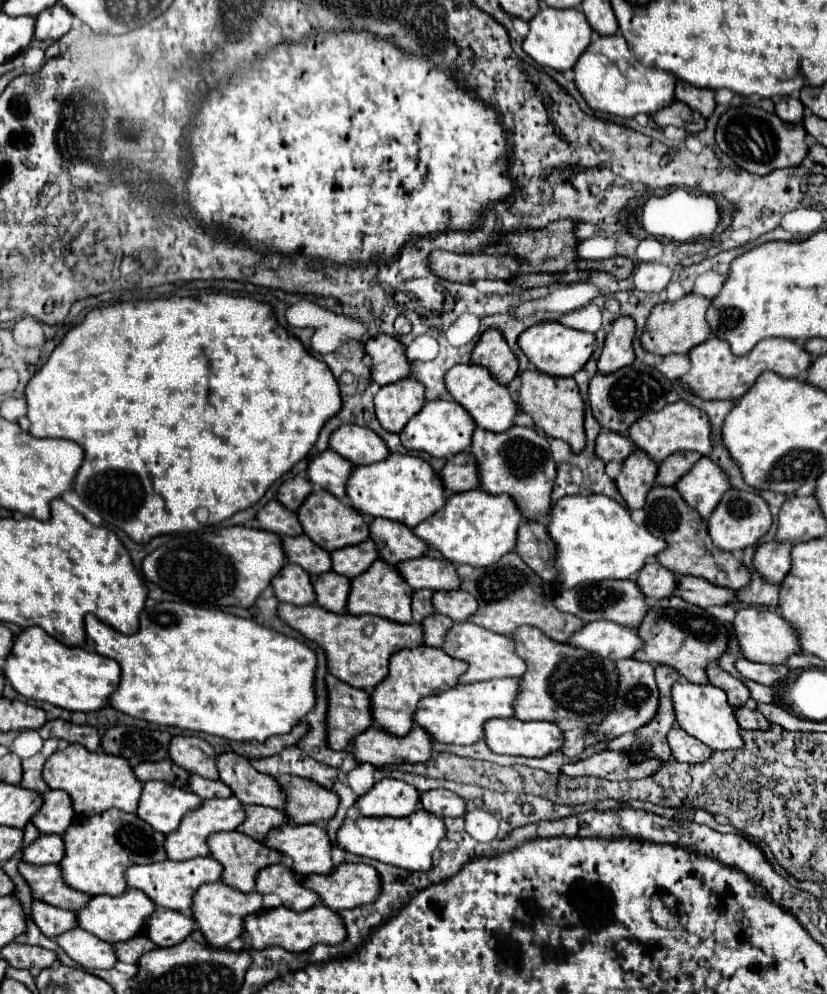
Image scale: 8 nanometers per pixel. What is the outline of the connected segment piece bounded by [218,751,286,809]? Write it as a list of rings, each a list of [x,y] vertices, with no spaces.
[[[234,751],[218,757],[220,779],[232,789],[232,793],[246,805],[264,805],[282,809],[282,787],[272,775],[256,771],[250,761]]]

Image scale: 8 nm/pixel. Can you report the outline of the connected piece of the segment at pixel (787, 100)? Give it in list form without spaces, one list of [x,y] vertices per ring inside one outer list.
[[[780,97],[776,101],[774,113],[786,123],[800,123],[804,117],[804,107],[800,105],[800,99],[796,97]]]

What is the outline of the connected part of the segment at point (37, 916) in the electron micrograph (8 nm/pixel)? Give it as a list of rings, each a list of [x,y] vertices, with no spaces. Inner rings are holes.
[[[34,901],[32,919],[40,927],[40,931],[48,937],[58,937],[58,935],[74,929],[78,923],[76,913],[60,909],[60,907],[50,907],[42,901]]]

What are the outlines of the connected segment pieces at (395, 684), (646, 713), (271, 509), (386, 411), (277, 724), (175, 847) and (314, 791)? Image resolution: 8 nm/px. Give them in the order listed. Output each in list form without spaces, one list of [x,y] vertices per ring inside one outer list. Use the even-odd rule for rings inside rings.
[[[416,647],[416,649],[402,649],[390,659],[390,675],[374,689],[372,693],[372,717],[374,721],[392,735],[408,735],[414,725],[414,711],[418,701],[426,695],[442,693],[446,689],[456,687],[466,663],[458,659],[450,659],[442,649],[436,647]]]
[[[622,659],[622,661],[616,661],[616,667],[620,673],[616,705],[614,705],[614,711],[600,725],[592,727],[596,741],[610,741],[628,731],[640,729],[646,723],[650,723],[650,719],[654,719],[654,715],[658,713],[658,685],[654,679],[654,665],[638,659]]]
[[[272,499],[268,505],[264,505],[258,513],[260,529],[272,531],[276,535],[302,535],[302,527],[298,523],[298,515],[292,513],[290,509],[282,507],[276,499]]]
[[[414,377],[400,379],[396,383],[380,387],[374,397],[376,417],[386,431],[400,433],[402,427],[416,415],[426,403],[424,387]]]
[[[164,601],[142,611],[140,631],[134,635],[114,631],[94,615],[86,615],[84,623],[86,647],[118,661],[122,667],[122,681],[110,697],[110,705],[126,715],[232,741],[256,739],[262,743],[272,735],[290,733],[292,727],[316,707],[316,651],[294,637],[258,625],[254,619],[244,619],[220,609]]]
[[[228,797],[228,799],[206,799],[202,803],[202,807],[198,807],[196,811],[190,811],[178,831],[170,833],[166,837],[166,853],[170,859],[174,861],[186,861],[186,859],[194,859],[194,857],[208,857],[210,851],[208,851],[208,835],[212,833],[218,833],[218,831],[234,831],[242,821],[246,819],[246,811],[242,807],[242,803],[238,803],[238,799]]]
[[[290,777],[284,785],[284,793],[288,799],[286,813],[298,825],[328,821],[338,809],[338,795],[334,795],[334,791],[324,791],[324,787],[308,779]]]

